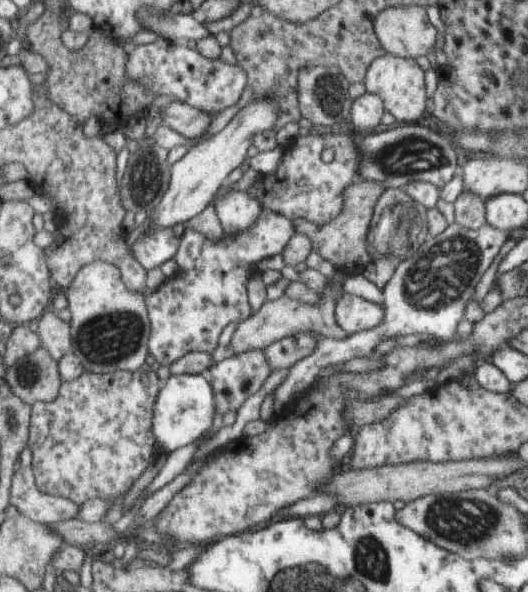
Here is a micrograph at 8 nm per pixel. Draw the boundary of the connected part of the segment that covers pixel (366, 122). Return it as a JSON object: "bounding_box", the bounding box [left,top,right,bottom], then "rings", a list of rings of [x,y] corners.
{"bounding_box":[350,93,385,130],"rings":[[[364,93],[352,102],[350,122],[353,122],[353,129],[365,130],[379,126],[385,105],[382,97],[373,93]]]}

